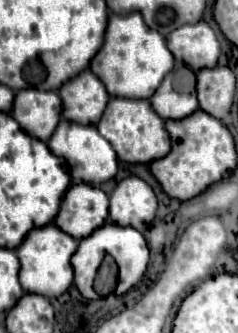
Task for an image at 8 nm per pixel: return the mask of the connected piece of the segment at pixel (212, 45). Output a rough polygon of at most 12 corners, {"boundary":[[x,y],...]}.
{"boundary":[[206,21],[174,29],[166,43],[192,71],[216,67],[220,43]]}

